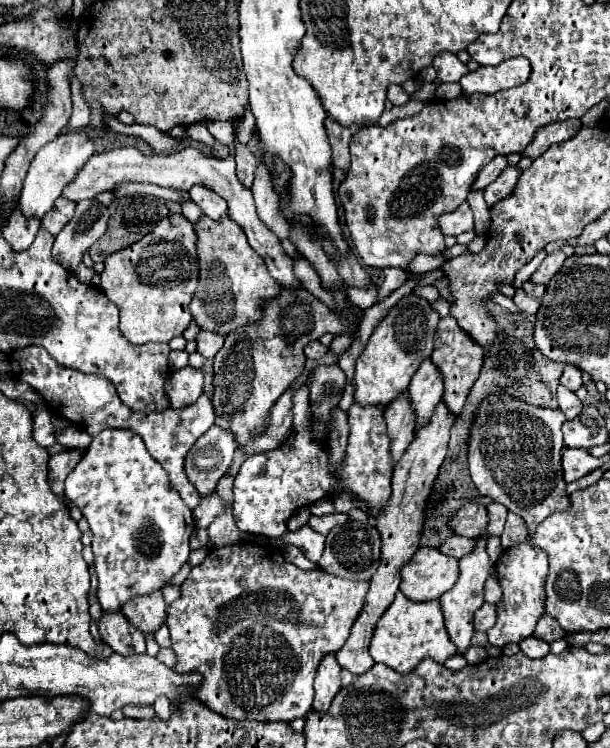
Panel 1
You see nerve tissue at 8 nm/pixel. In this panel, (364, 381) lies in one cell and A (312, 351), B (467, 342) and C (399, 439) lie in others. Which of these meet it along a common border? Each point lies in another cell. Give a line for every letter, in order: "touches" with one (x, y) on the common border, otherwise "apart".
A: apart
B: touches (434, 338)
C: touches (394, 398)

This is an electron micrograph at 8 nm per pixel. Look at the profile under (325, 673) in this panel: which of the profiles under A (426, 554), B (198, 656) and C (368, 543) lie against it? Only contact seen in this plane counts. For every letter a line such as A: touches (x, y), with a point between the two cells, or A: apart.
A: apart
B: touches (315, 675)
C: apart

